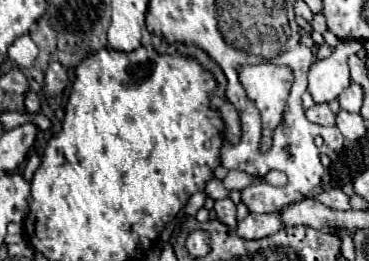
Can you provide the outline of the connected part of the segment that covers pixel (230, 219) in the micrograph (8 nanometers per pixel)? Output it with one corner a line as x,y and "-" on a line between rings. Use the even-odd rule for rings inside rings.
231,198
217,200
215,202
215,212
217,212
217,218
223,224
227,224
231,230
237,228
237,206
231,202

